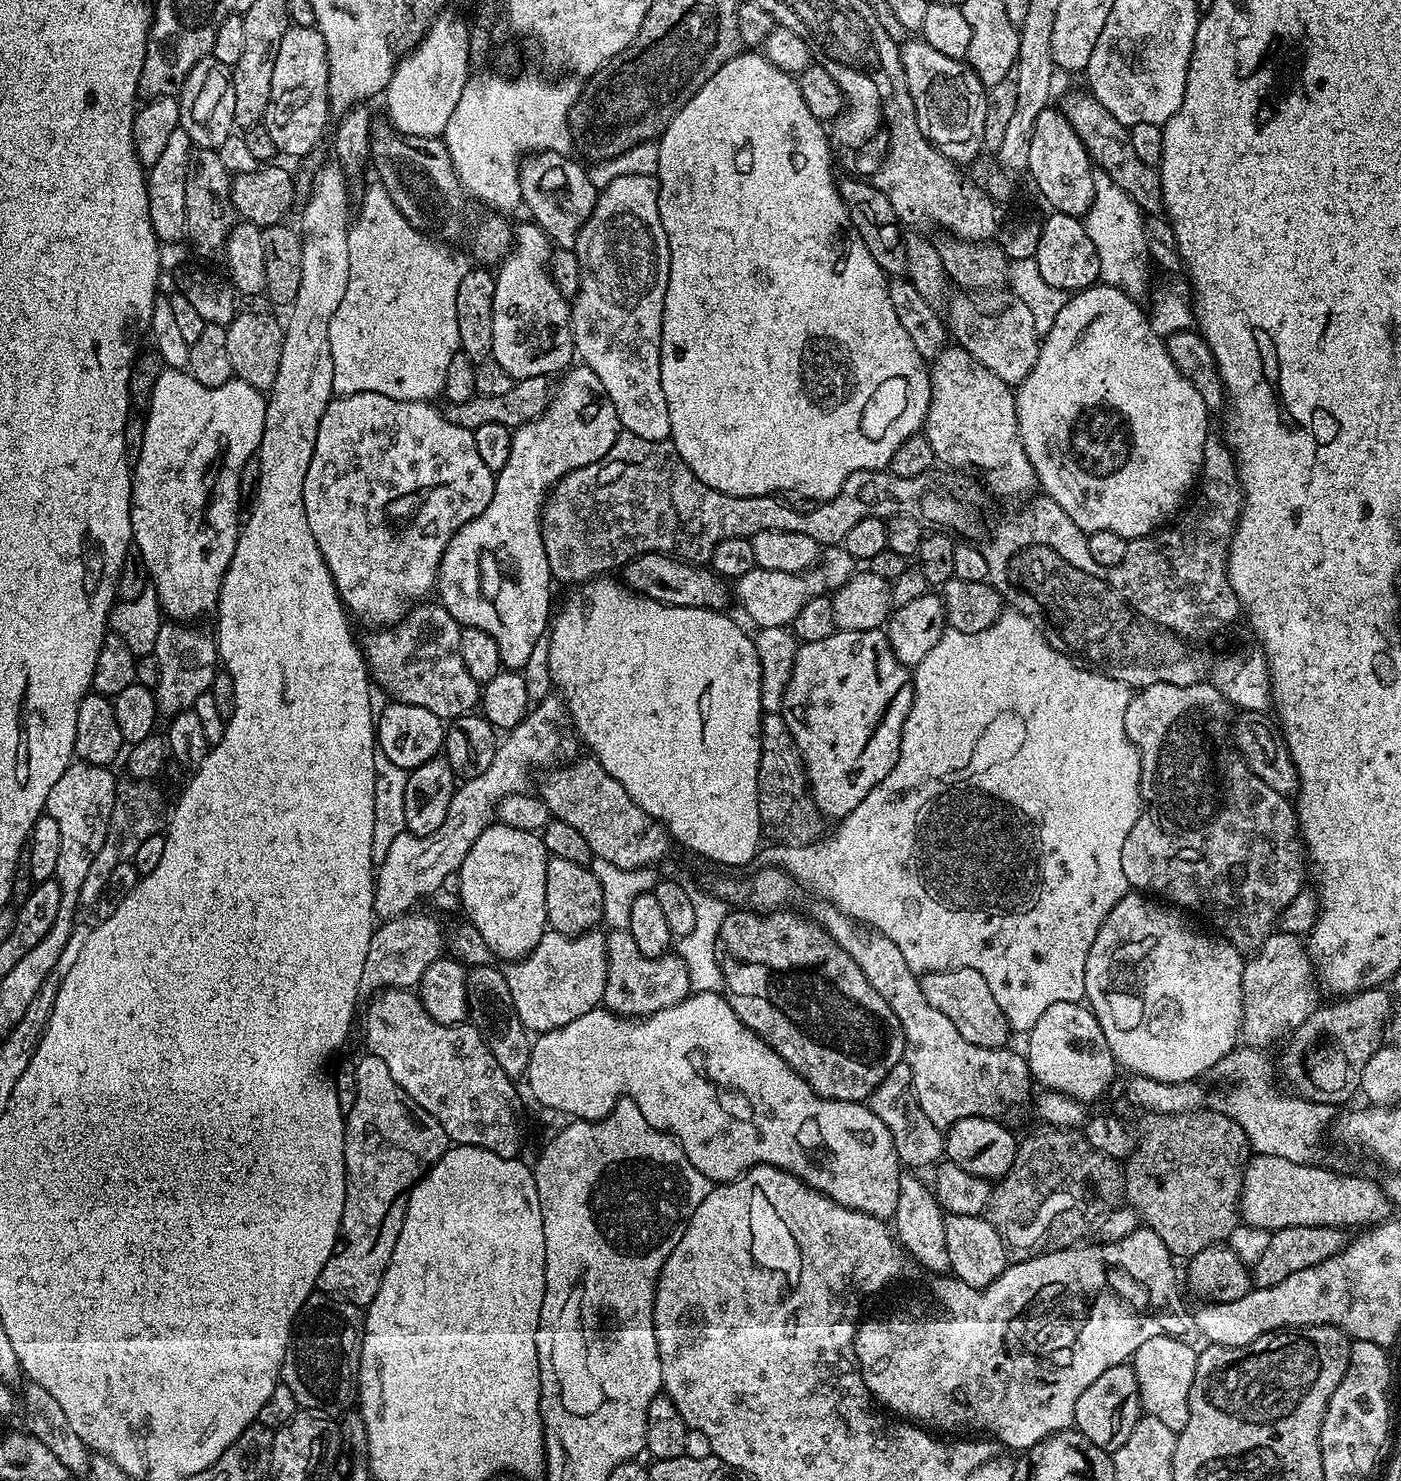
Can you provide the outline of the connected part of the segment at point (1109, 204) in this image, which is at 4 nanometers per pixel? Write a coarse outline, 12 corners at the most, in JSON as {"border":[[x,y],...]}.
{"border":[[1105,172],[1082,217],[1100,280],[1149,295],[1145,213]]}

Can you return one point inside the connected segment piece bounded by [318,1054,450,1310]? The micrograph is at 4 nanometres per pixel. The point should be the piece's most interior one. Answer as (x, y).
(390, 1144)

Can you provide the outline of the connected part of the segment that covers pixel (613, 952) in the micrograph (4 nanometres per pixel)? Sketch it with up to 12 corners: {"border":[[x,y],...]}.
{"border":[[611,929],[602,1004],[643,1018],[692,992],[678,954]]}

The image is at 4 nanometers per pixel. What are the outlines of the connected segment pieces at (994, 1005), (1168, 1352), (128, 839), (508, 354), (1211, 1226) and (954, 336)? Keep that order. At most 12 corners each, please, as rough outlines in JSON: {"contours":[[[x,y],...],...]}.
{"contours":[[[978,970],[919,977],[922,994],[974,1046],[1013,1035]],[[1146,1338],[1130,1361],[1141,1409],[1177,1434],[1190,1418],[1198,1355]],[[121,779],[106,842],[82,882],[95,905],[114,866],[132,861],[165,827],[164,796],[147,780]],[[515,225],[495,269],[491,359],[513,381],[573,363],[550,241]],[[1149,1111],[1124,1200],[1176,1256],[1236,1228],[1248,1139]],[[971,295],[946,308],[951,339],[1002,382],[1038,362],[1030,306],[980,312]]]}

